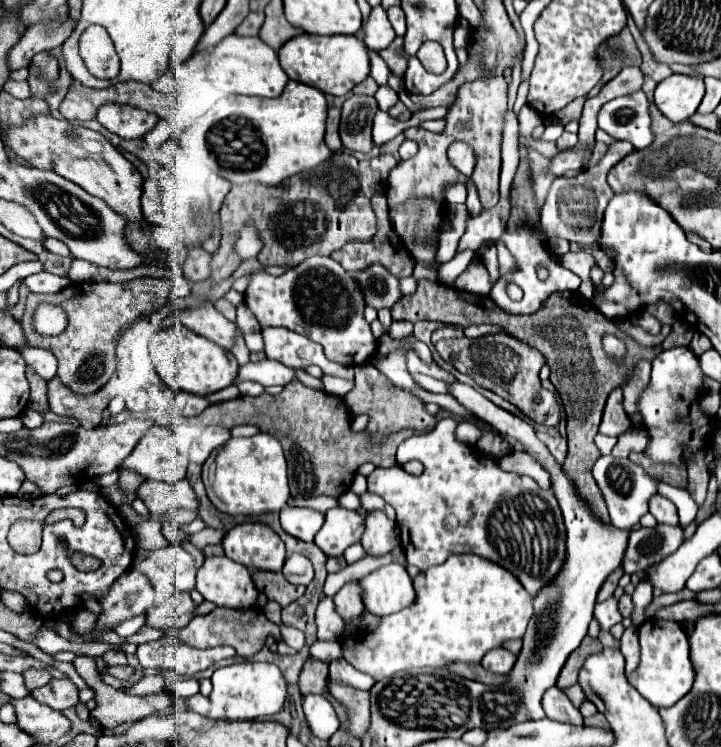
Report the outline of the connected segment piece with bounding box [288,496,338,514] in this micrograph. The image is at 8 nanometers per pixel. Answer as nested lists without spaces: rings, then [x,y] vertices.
[[[316,496],[316,498],[290,498],[288,506],[300,506],[300,508],[312,508],[318,512],[326,512],[330,508],[334,508],[338,502],[336,498],[324,498],[324,496]]]

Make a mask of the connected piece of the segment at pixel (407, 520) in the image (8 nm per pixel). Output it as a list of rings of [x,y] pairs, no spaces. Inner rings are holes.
[[[440,420],[430,434],[404,440],[396,452],[398,464],[390,468],[376,468],[368,476],[368,490],[382,496],[386,504],[394,506],[402,550],[408,564],[416,566],[420,572],[428,570],[430,566],[442,564],[450,554],[470,552],[514,572],[522,586],[534,596],[536,590],[540,590],[540,586],[546,586],[554,578],[556,570],[560,570],[560,562],[564,562],[562,548],[556,550],[556,558],[548,562],[548,566],[514,562],[512,558],[504,558],[498,546],[492,542],[488,534],[488,520],[506,496],[518,496],[522,492],[534,492],[542,496],[550,504],[552,512],[560,514],[556,496],[540,490],[540,486],[532,478],[520,476],[516,472],[506,472],[496,464],[496,460],[486,458],[470,445],[460,444],[454,438],[454,428],[456,422]],[[411,460],[422,460],[424,472],[420,476],[412,476],[400,466]]]

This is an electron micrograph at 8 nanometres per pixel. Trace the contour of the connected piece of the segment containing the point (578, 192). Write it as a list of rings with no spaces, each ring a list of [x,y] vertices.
[[[614,142],[610,144],[606,156],[588,172],[582,172],[574,178],[556,178],[550,186],[548,198],[542,206],[542,218],[540,218],[540,226],[546,232],[546,236],[558,236],[558,238],[566,238],[570,242],[576,242],[584,248],[592,248],[596,246],[596,238],[600,236],[600,222],[602,222],[602,214],[606,204],[612,200],[614,192],[610,188],[610,184],[606,182],[606,176],[610,172],[612,166],[616,166],[624,156],[628,156],[634,150],[634,146],[630,142]]]

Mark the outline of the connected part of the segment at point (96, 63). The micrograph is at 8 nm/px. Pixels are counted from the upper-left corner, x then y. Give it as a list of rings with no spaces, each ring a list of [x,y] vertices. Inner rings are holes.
[[[90,26],[80,38],[80,56],[94,76],[114,78],[120,70],[120,60],[114,42],[102,26]]]

